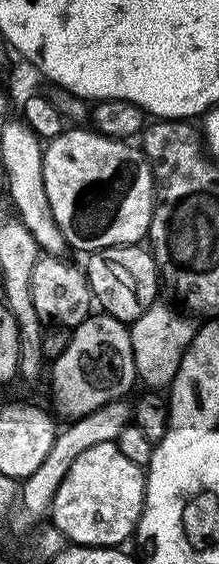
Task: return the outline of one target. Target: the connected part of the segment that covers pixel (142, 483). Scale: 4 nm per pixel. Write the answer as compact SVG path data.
M114 441L97 443L89 451L81 451L69 467L65 479L57 487L57 495L51 504L49 521L56 530L63 533L68 542L76 545L97 545L100 547L119 547L126 537L130 538L139 525L139 516L143 514L143 498L147 496L147 483L144 470L133 463L115 446Z

